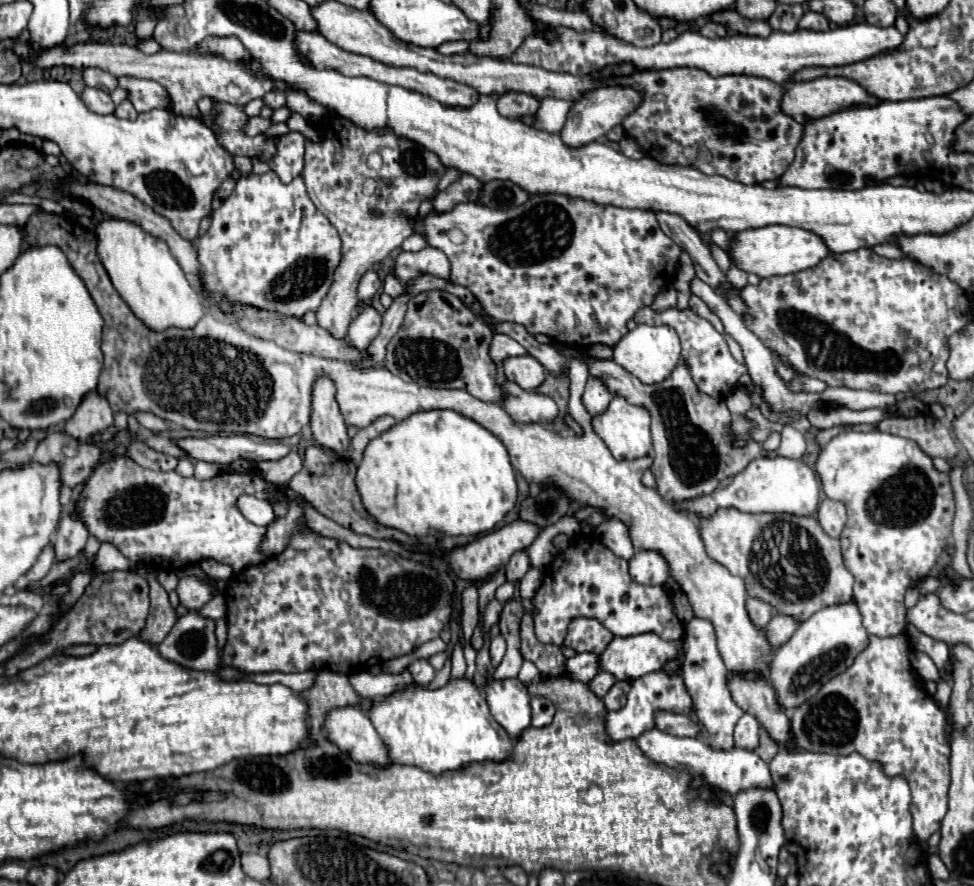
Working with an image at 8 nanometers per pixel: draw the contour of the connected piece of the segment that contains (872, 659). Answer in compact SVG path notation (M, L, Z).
M900 633L900 635L894 635L894 637L876 637L872 635L870 637L870 643L868 647L854 659L854 663L848 667L848 671L844 671L844 675L838 675L836 679L830 679L812 699L808 699L808 703L802 703L800 707L796 707L794 715L792 715L792 733L794 733L794 743L802 749L802 751L822 751L822 753L834 753L834 755L848 755L852 751L864 755L866 759L872 759L874 763L880 763L884 767L884 773L886 775L904 775L904 779L908 779L908 785L910 785L910 791L912 791L912 803L910 803L910 811L912 811L912 827L914 827L914 835L918 841L928 841L928 837L940 829L940 823L948 811L948 785L950 785L950 765L948 765L948 759L950 759L950 743L946 739L946 727L948 727L948 719L946 719L946 713L942 711L942 707L934 701L934 697L924 689L922 685L922 677L912 669L912 643L910 639Z

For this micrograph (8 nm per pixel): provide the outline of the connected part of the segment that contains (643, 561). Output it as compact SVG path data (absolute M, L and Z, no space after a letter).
M638 551L630 559L630 575L642 585L664 585L670 571L660 551Z

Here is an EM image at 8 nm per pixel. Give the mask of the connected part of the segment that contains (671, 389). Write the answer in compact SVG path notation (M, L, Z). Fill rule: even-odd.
M584 355L584 359L590 365L590 375L600 377L614 395L624 397L628 403L644 407L650 413L654 445L654 463L650 471L654 473L658 493L664 499L694 499L708 495L722 479L738 475L752 459L762 455L762 447L756 441L748 441L746 445L734 443L730 433L732 413L728 411L726 401L700 393L692 383L686 365L676 367L662 383L644 385L612 359L594 361L588 355Z

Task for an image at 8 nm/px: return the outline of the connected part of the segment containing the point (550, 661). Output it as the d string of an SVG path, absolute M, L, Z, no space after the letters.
M524 613L520 623L520 653L524 659L532 661L542 677L564 675L564 657L558 645L544 645L536 639L532 627L532 615Z

